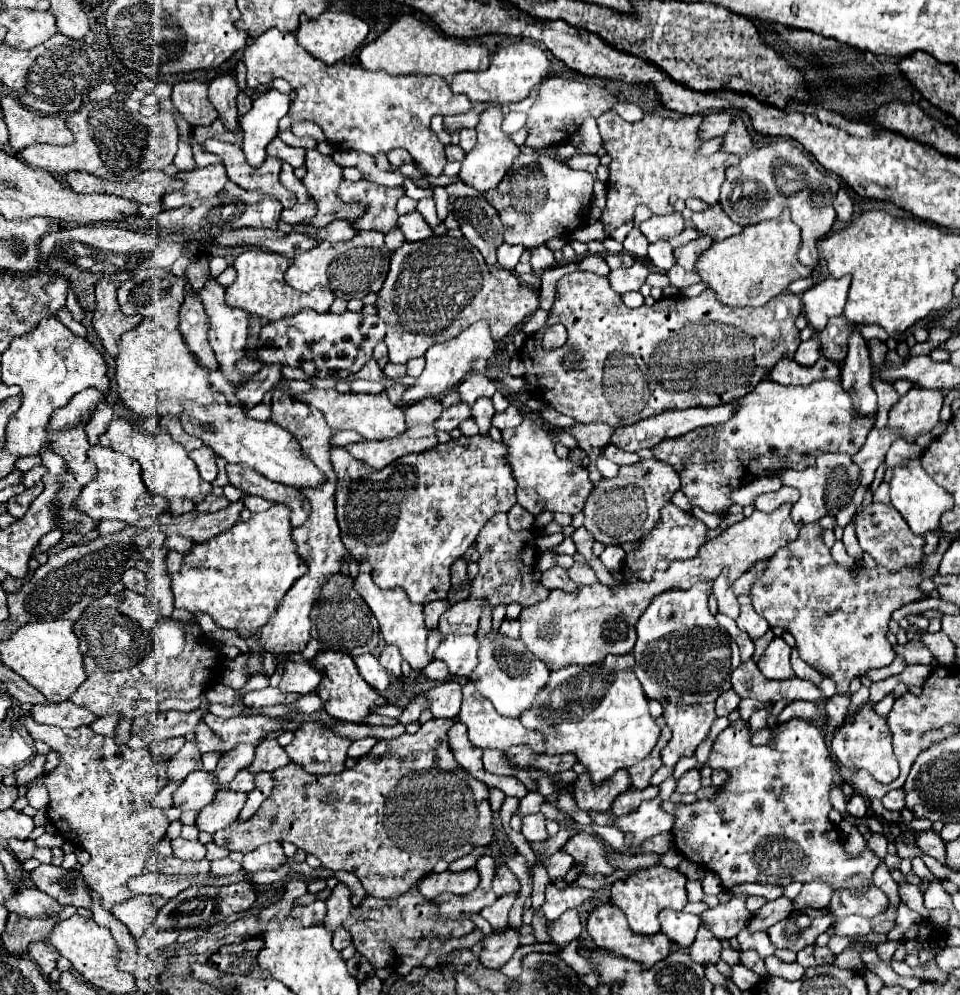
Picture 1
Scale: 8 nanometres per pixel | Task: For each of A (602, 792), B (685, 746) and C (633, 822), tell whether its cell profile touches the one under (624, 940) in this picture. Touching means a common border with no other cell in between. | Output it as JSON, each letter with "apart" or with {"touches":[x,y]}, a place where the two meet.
{"A":"apart","B":"apart","C":"apart"}

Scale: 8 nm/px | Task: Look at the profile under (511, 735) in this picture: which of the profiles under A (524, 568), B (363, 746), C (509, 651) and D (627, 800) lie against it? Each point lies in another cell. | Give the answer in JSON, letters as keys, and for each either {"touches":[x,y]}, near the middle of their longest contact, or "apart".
{"A":"apart","B":"apart","C":{"touches":[491,702]},"D":"apart"}

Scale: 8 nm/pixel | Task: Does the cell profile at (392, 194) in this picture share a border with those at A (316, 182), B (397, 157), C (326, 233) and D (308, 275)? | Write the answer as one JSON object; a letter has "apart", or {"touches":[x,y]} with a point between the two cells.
{"A":{"touches":[348,203]},"B":"apart","C":{"touches":[354,226]},"D":{"touches":[373,229]}}

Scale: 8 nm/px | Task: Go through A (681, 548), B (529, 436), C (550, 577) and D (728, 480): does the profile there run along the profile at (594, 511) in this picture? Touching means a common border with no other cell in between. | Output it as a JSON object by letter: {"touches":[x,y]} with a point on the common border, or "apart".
{"A":{"touches":[654,523]},"B":{"touches":[588,497]},"C":"apart","D":{"touches":[673,467]}}

